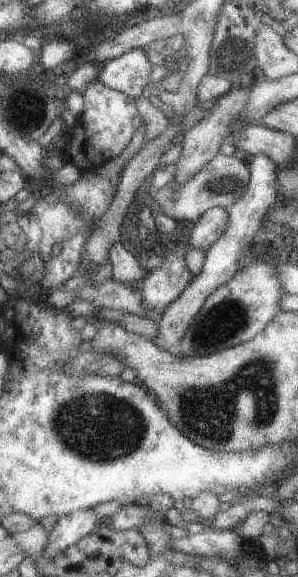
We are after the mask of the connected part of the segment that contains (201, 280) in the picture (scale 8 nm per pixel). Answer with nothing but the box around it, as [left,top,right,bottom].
[153,155,279,349]

